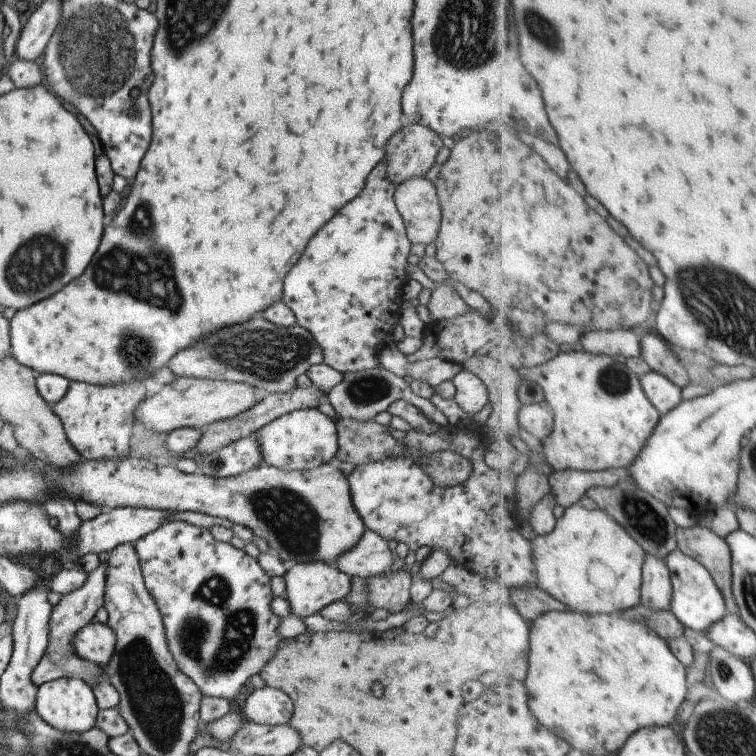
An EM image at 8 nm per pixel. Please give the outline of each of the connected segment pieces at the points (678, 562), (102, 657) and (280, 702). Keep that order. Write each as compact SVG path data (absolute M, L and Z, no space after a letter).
M678 549L672 552L668 559L674 582L673 611L686 626L706 635L706 632L710 632L720 620L724 620L724 616L729 614L725 593L717 583L717 577L697 557Z
M90 623L74 636L76 652L80 658L94 664L108 666L116 648L116 634L108 624Z
M275 688L254 689L246 696L240 712L248 722L278 726L289 724L293 715L290 697Z

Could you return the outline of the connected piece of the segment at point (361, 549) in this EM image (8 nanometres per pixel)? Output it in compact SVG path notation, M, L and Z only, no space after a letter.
M366 530L360 542L346 554L338 556L333 564L352 578L366 579L384 574L396 558L387 540L376 532Z

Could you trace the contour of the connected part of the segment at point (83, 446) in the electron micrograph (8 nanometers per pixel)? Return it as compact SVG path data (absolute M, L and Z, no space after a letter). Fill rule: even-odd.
M130 380L114 386L94 386L80 381L71 381L66 396L50 405L60 418L64 434L75 452L84 460L110 460L130 455L130 438L138 404L145 399L145 380Z

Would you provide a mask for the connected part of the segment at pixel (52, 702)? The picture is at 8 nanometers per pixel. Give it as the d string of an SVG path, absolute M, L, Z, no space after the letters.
M63 676L58 680L41 684L36 694L36 713L40 715L46 724L68 734L84 734L96 727L96 716L98 716L98 705L92 688L80 680Z

